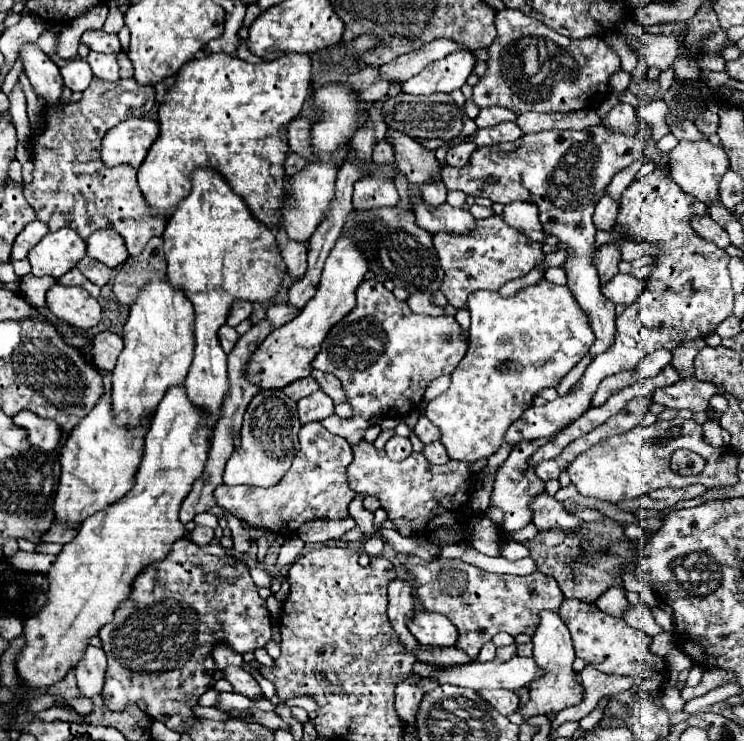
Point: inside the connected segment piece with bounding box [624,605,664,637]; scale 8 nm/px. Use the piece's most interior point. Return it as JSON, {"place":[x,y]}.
{"place":[639,616]}

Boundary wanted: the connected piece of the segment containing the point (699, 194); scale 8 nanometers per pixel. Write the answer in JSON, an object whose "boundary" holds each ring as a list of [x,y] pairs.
{"boundary":[[[680,141],[678,147],[670,153],[668,165],[670,165],[672,179],[678,183],[682,191],[694,195],[704,205],[716,203],[720,199],[718,187],[720,187],[724,173],[728,171],[728,155],[722,149],[722,145],[712,145],[710,141],[696,141],[696,143]]]}

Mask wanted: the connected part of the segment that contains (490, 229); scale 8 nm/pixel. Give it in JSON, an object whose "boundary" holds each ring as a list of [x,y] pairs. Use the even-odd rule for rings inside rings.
{"boundary":[[[500,215],[476,221],[474,233],[466,233],[466,237],[454,237],[454,233],[438,233],[438,237],[432,235],[432,241],[440,265],[446,273],[440,289],[448,297],[448,303],[458,309],[466,307],[466,297],[472,291],[498,291],[504,283],[530,273],[544,259],[542,243],[530,241],[516,229],[510,229],[510,225],[506,225],[506,221],[502,221]]]}

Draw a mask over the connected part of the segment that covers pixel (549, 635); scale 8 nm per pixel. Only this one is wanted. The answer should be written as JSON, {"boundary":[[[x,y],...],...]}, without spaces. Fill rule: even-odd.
{"boundary":[[[540,613],[540,625],[532,637],[534,643],[534,661],[536,665],[544,671],[538,681],[530,683],[530,701],[518,709],[522,717],[536,717],[536,715],[550,715],[558,713],[566,707],[578,705],[584,699],[584,687],[578,681],[578,673],[572,669],[574,663],[574,649],[572,649],[572,639],[570,631],[562,623],[558,613]]]}

